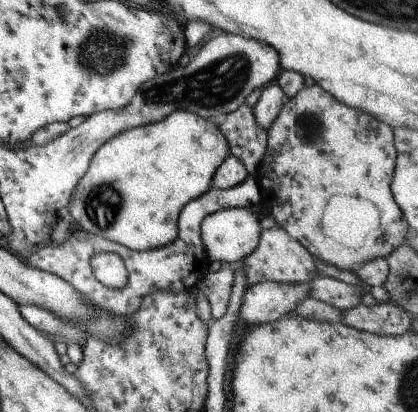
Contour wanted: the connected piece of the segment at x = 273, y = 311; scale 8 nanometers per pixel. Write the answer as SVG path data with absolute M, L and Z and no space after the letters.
M259 282L245 286L239 309L244 327L273 321L293 313L296 305L309 296L310 285L311 282Z

